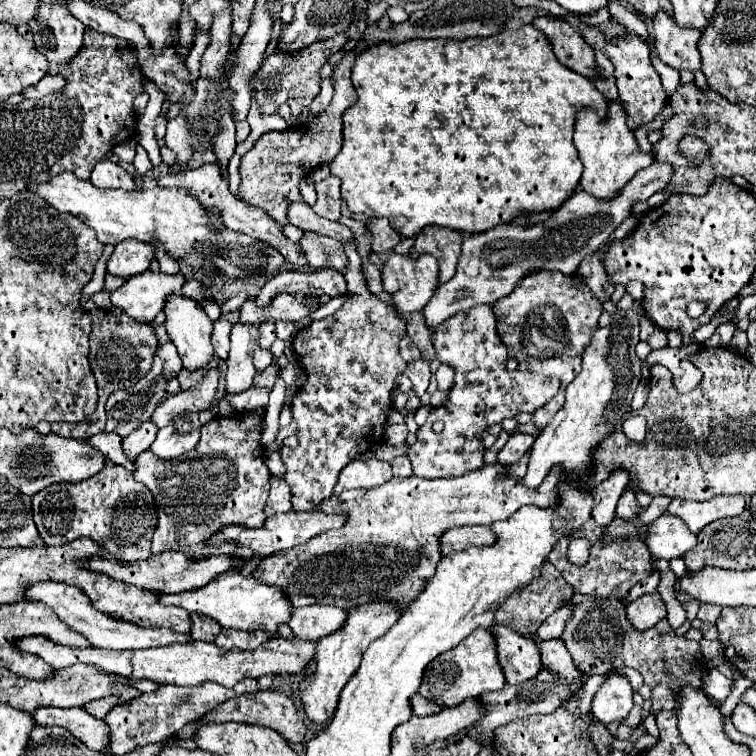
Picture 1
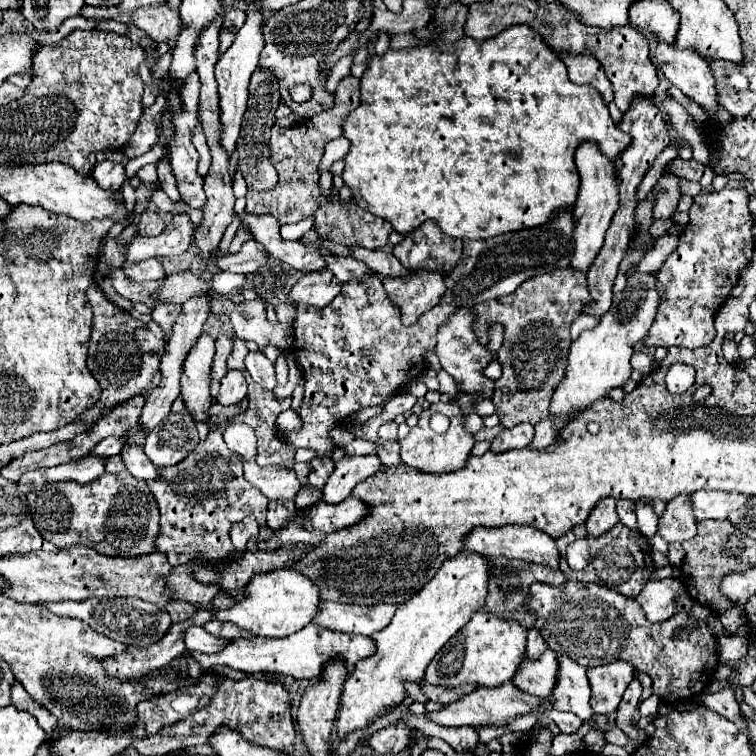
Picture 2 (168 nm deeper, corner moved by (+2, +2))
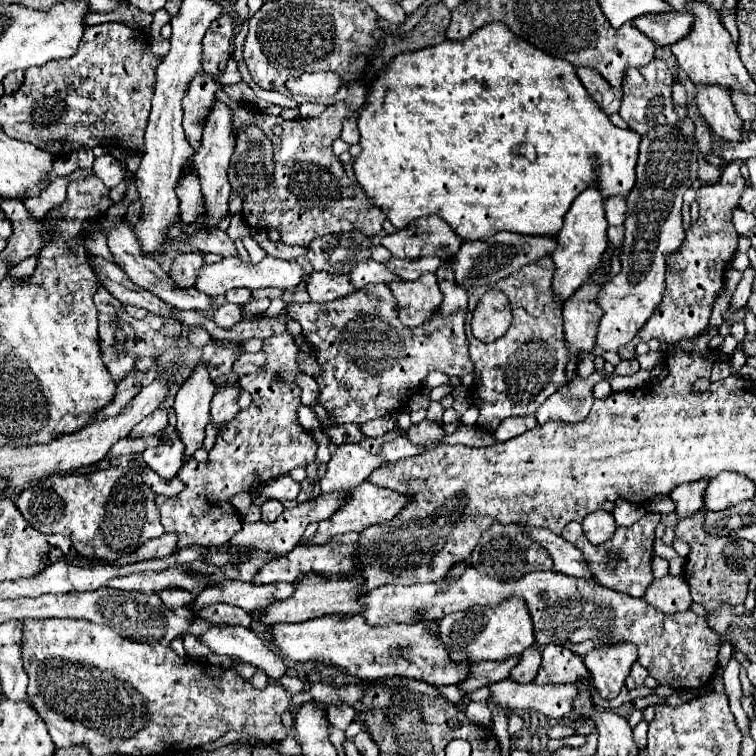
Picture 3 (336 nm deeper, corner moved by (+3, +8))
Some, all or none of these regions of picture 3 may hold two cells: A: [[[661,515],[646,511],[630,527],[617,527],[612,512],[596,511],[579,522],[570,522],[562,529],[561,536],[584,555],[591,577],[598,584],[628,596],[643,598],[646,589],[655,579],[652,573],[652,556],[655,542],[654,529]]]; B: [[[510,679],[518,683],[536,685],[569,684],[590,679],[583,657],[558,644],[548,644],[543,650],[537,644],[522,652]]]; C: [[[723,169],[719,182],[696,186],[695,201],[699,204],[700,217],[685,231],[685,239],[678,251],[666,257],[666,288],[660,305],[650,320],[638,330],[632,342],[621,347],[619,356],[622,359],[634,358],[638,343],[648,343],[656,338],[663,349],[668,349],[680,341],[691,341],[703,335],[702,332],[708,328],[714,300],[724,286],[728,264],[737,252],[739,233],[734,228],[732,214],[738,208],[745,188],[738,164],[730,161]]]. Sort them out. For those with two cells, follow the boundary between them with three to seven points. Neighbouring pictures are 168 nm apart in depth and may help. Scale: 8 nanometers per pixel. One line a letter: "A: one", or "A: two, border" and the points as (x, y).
A: two, border (581, 523), (584, 535), (594, 544), (604, 543), (617, 527)
B: two, border (543, 650), (543, 660), (533, 678), (533, 682)
C: one

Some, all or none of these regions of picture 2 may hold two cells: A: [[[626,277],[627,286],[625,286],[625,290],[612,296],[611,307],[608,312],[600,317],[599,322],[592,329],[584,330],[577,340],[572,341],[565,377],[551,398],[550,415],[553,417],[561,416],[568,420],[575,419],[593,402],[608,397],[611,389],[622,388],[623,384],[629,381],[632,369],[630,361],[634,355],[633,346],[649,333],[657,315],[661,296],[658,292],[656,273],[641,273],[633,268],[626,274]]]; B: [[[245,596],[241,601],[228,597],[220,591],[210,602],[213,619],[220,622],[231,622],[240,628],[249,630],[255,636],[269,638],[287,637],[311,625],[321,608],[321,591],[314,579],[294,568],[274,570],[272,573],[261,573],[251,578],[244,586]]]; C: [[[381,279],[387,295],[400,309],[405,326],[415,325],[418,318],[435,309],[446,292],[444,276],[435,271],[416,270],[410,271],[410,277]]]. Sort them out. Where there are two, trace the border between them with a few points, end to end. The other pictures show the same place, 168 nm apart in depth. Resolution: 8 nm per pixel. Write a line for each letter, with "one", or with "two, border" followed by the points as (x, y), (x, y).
A: one
B: one
C: one

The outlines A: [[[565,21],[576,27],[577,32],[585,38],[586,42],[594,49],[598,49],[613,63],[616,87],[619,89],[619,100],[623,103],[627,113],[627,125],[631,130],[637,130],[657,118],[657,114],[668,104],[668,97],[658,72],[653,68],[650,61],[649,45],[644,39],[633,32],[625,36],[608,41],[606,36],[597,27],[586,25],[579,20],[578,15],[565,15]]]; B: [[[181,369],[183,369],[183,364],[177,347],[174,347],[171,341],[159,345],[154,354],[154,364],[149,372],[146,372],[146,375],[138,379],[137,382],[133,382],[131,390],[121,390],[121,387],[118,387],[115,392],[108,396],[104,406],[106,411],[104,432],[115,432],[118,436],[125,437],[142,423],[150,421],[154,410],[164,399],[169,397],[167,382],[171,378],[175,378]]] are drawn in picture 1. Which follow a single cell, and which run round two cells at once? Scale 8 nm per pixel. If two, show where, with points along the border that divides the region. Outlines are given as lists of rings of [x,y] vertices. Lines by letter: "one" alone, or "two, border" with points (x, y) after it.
A: one
B: one

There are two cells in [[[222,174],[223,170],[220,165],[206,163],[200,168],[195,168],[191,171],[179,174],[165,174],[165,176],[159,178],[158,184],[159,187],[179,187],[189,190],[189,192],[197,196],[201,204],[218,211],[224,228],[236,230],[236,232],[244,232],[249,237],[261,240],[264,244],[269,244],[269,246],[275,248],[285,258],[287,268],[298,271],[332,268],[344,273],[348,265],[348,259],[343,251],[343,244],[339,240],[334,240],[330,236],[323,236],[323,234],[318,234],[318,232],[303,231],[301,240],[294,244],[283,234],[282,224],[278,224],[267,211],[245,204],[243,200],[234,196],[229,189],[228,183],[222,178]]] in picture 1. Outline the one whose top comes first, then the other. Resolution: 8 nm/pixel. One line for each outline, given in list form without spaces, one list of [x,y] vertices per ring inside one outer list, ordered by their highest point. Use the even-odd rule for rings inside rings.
[[[206,163],[200,166],[200,168],[195,168],[191,171],[179,174],[165,174],[165,176],[159,178],[158,184],[159,187],[179,187],[189,190],[189,192],[197,196],[201,204],[218,211],[224,228],[236,230],[236,232],[244,232],[253,239],[261,240],[264,244],[269,244],[269,246],[282,254],[286,260],[287,268],[298,271],[310,270],[309,263],[305,256],[302,255],[299,243],[294,244],[287,239],[285,234],[283,234],[282,224],[278,224],[267,211],[250,204],[245,204],[243,200],[234,196],[229,189],[228,183],[222,178],[222,174],[223,170],[220,165]]]
[[[303,231],[298,243],[310,269],[332,268],[344,273],[348,259],[343,251],[343,244],[339,240],[334,240],[330,236],[323,236],[318,232]]]

